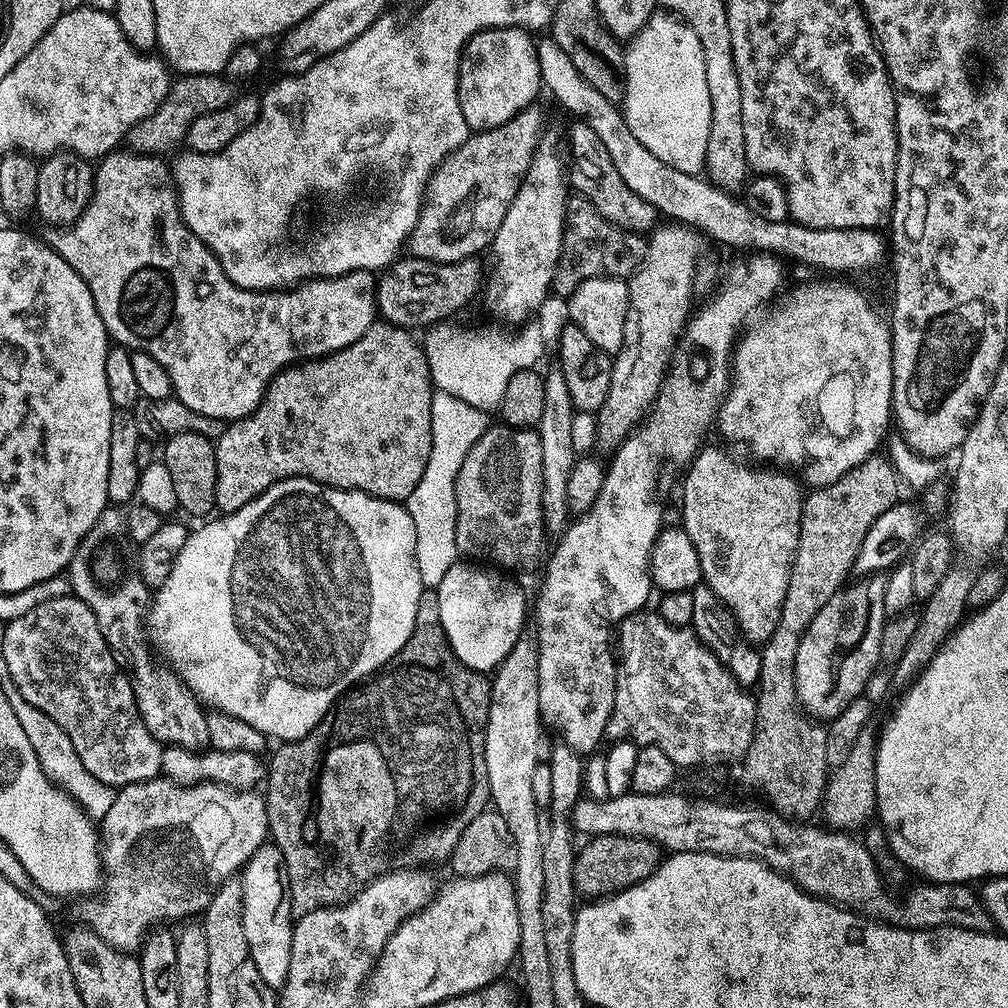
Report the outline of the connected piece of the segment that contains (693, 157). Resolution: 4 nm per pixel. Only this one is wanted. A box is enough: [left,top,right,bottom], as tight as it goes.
[622,14,710,174]

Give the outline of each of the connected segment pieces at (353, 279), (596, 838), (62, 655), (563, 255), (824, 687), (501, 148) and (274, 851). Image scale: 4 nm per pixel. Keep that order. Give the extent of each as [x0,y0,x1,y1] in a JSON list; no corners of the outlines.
[[50,150,378,422],[574,835,662,898],[2,594,164,786],[551,194,646,298],[794,587,869,721],[406,107,540,264],[238,843,294,989]]

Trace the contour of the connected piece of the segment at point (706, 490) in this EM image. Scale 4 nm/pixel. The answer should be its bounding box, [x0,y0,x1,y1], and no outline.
[682,446,804,646]

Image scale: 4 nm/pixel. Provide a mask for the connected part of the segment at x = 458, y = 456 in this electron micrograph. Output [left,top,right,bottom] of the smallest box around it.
[406,391,490,590]

